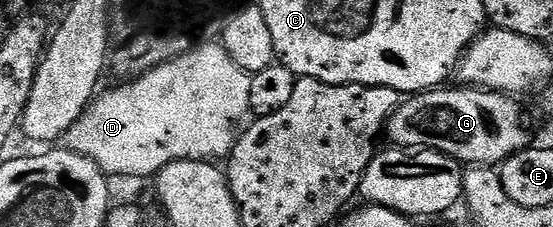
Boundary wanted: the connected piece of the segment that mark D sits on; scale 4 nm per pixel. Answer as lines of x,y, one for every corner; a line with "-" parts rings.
216,40
206,42
118,86
122,88
101,91
67,132
67,147
80,156
90,157
108,176
152,178
175,160
209,161
227,157
235,144
234,122
249,111
252,77
230,58
223,43

